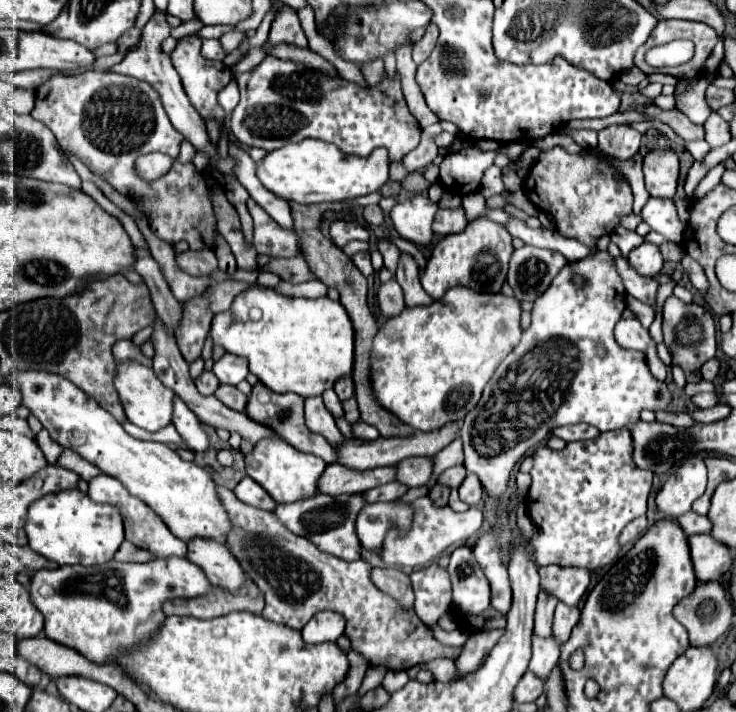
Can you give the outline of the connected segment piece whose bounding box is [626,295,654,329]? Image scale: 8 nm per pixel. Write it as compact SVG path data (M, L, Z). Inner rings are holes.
M628 295L626 297L626 307L642 321L642 325L648 329L650 327L650 323L654 321L654 309L652 307L648 307L646 303L640 303L640 301L636 301L632 295Z

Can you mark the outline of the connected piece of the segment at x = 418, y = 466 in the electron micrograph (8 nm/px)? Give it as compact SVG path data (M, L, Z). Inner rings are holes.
M408 457L400 461L396 473L396 481L408 485L408 487L420 487L426 485L434 473L434 461L432 457Z

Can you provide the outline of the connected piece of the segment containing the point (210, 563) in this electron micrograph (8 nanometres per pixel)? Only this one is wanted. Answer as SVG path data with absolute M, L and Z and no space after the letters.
M190 541L186 559L200 565L212 585L236 591L246 579L236 557L226 545L216 545L216 541Z

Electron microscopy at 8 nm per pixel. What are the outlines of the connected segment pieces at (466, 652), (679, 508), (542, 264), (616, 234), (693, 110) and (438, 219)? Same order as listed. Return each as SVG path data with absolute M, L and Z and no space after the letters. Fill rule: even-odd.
M492 629L492 631L480 631L480 633L472 633L466 641L466 645L462 647L460 657L456 659L456 667L460 671L460 675L468 675L476 669L480 669L480 665L486 661L488 653L492 651L492 647L496 645L496 641L504 635L504 629Z
M690 457L662 485L662 489L656 495L656 505L666 517L678 519L680 515L690 511L692 503L704 493L704 489L706 465L700 457Z
M524 245L514 249L508 283L518 301L536 301L558 275L558 271L568 263L562 253Z
M620 225L610 233L610 237L612 237L612 241L616 241L616 245L620 247L624 257L628 255L628 251L632 251L634 247L638 247L644 241L644 237L640 237L636 231L628 231L628 229L620 227Z
M698 79L692 85L676 85L674 97L676 97L676 109L680 109L690 121L694 121L696 125L704 125L704 121L710 115L710 107L706 103L706 89L708 89L710 81L708 79Z
M438 209L432 229L438 235L448 235L448 233L460 233L464 231L464 225L468 223L468 219L464 217L464 209Z

